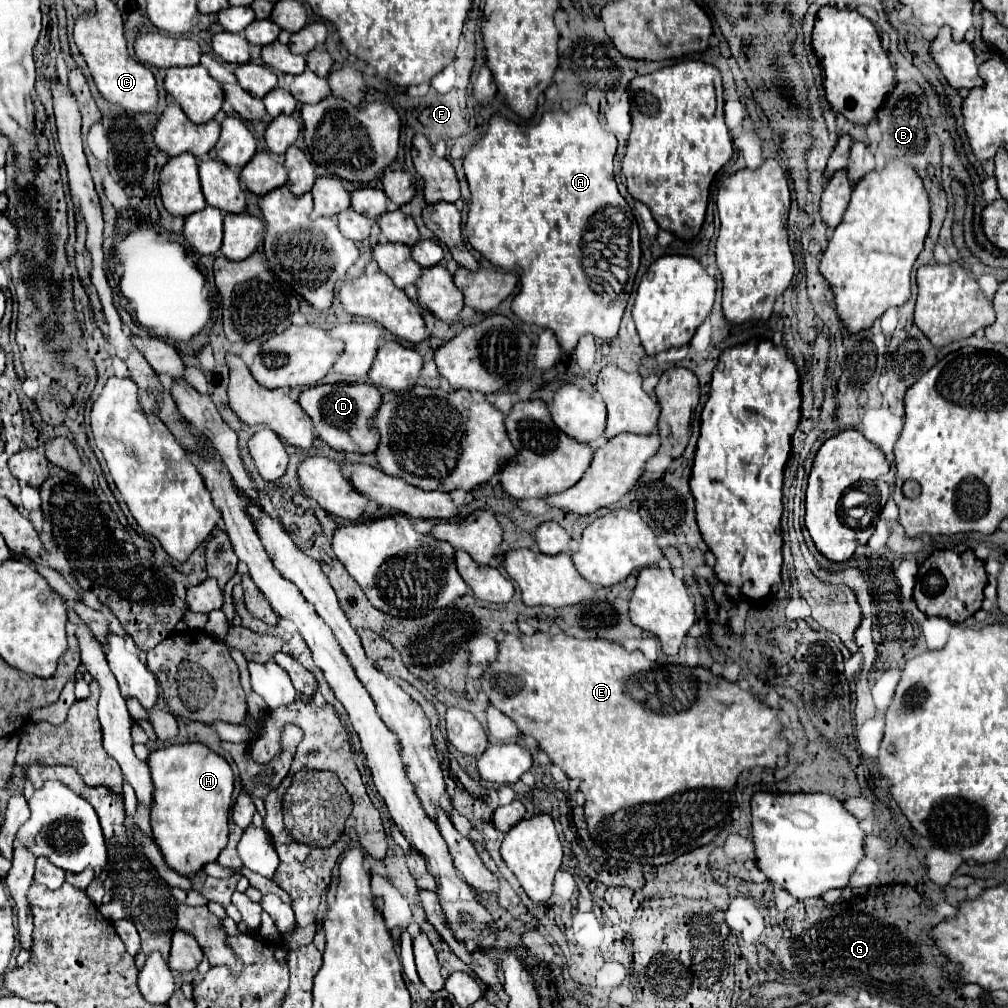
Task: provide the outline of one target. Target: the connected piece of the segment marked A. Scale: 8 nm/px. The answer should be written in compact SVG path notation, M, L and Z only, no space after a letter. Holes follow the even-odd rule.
M578 104L576 108L572 108L570 112L546 112L542 116L542 120L538 124L532 124L528 128L520 128L514 122L504 120L502 116L492 116L490 124L488 124L488 132L484 134L484 138L480 138L472 150L468 152L468 156L464 158L464 170L466 170L466 180L472 192L472 202L470 202L470 212L468 212L468 220L466 220L466 238L470 242L470 246L474 250L478 250L488 262L492 262L498 268L510 270L510 272L518 272L520 276L520 294L514 296L512 300L512 312L522 320L522 322L530 322L536 324L540 328L548 328L550 332L554 332L558 344L562 350L574 350L580 336L584 334L592 334L604 340L612 340L618 334L618 326L626 308L626 300L628 294L632 292L632 284L634 284L634 276L638 270L638 262L640 262L640 238L638 238L638 224L636 218L628 206L628 202L622 198L622 194L616 188L616 180L612 174L612 158L616 154L616 138L608 132L602 130L596 114L592 112L590 106L586 104ZM588 272L606 272L606 284L624 284L622 294L608 294L608 292L600 292L596 288L596 284L590 280Z

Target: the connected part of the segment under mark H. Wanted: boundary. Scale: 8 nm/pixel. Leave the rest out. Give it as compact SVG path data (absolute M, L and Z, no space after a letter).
M174 744L160 750L154 750L148 756L148 766L154 784L154 806L150 810L152 836L162 852L166 864L180 874L196 874L208 862L216 862L218 854L228 844L228 814L234 792L234 774L230 764L208 750L204 744Z

